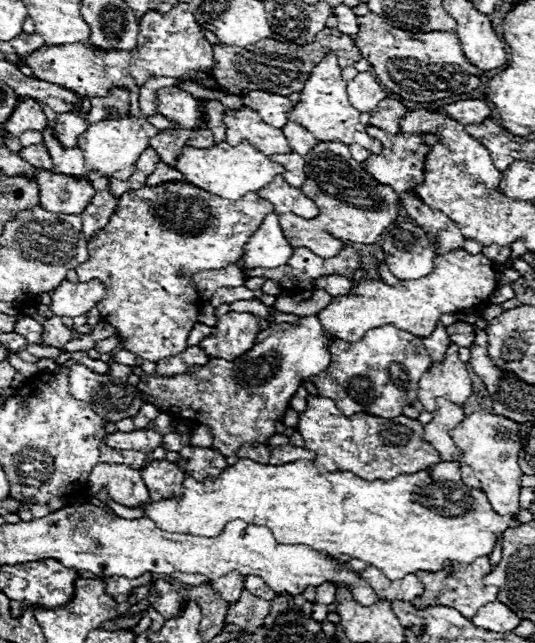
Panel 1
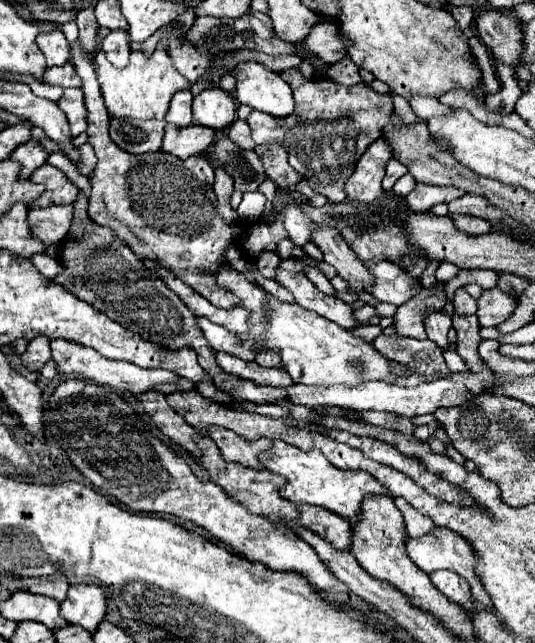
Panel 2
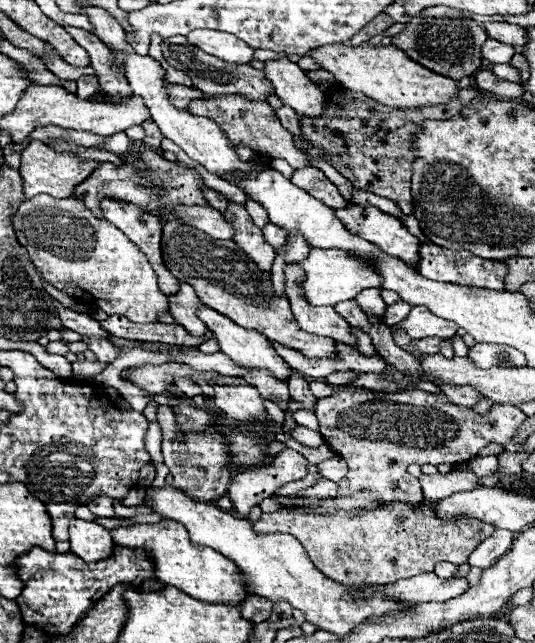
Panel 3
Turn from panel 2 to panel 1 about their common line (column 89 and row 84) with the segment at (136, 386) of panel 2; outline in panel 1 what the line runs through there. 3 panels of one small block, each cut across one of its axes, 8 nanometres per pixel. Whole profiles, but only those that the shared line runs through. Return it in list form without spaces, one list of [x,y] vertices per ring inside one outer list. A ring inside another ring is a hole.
[[[364,72],[348,82],[348,96],[350,104],[354,104],[358,112],[370,112],[378,106],[380,100],[386,98],[386,92],[372,74]]]

